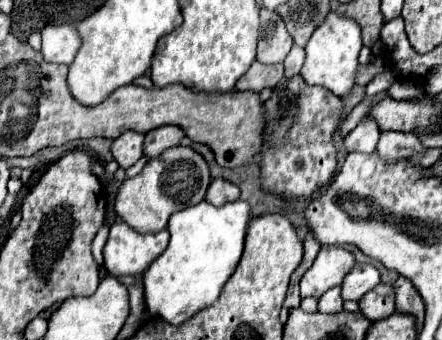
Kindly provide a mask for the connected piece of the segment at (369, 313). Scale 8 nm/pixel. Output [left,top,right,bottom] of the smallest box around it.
[359,284,395,322]

